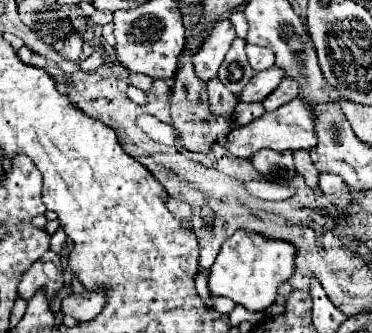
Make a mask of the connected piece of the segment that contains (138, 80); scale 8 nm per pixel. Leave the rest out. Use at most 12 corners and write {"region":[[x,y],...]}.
{"region":[[130,73],[128,83],[148,91],[152,85],[152,79],[140,75],[140,73]]}

